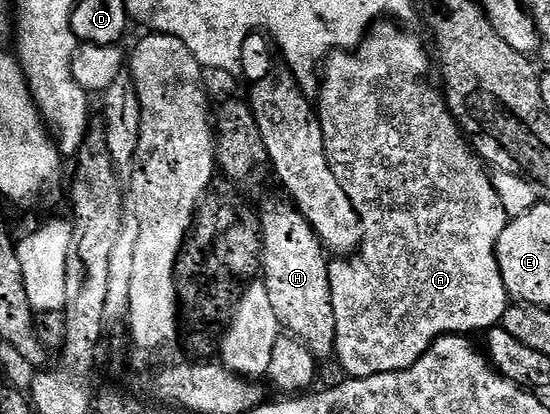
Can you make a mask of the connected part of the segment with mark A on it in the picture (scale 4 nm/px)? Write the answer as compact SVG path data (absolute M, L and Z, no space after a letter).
M384 18L371 25L358 48L332 52L322 65L321 87L317 92L317 97L319 96L317 111L319 120L323 123L327 161L333 174L337 174L337 182L341 182L341 190L349 194L349 202L353 202L363 227L363 241L359 244L358 252L350 258L332 259L329 264L333 314L337 318L334 359L339 360L340 366L347 371L346 375L351 378L405 370L423 357L425 350L429 350L429 346L438 336L475 334L471 332L486 333L502 321L505 310L509 307L507 287L501 278L495 253L509 214L503 209L503 203L497 194L492 177L490 175L487 177L488 169L465 143L464 133L456 117L449 111L446 99L440 93L438 96L435 92L423 92L427 88L423 79L426 78L427 71L433 68L433 60L429 52L427 57L422 42L413 33L406 32L403 28L406 27L402 23Z

